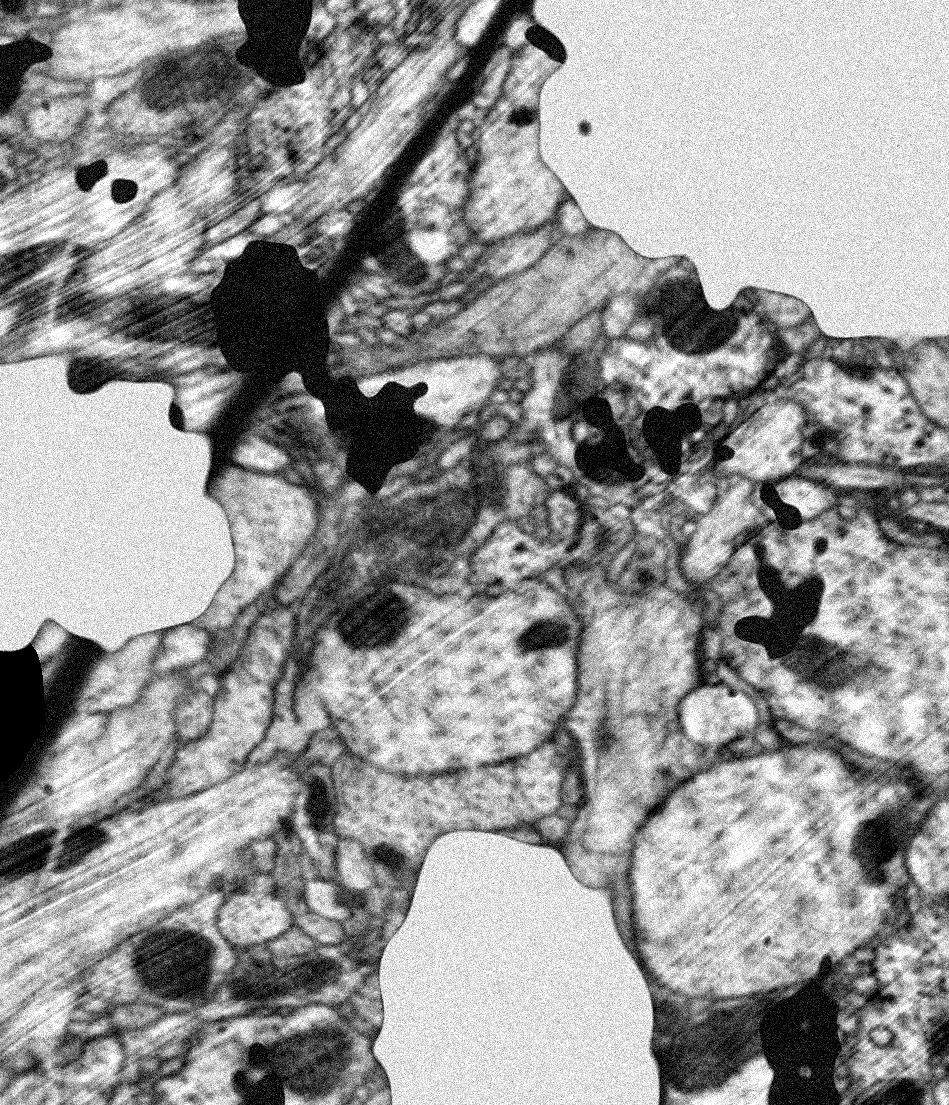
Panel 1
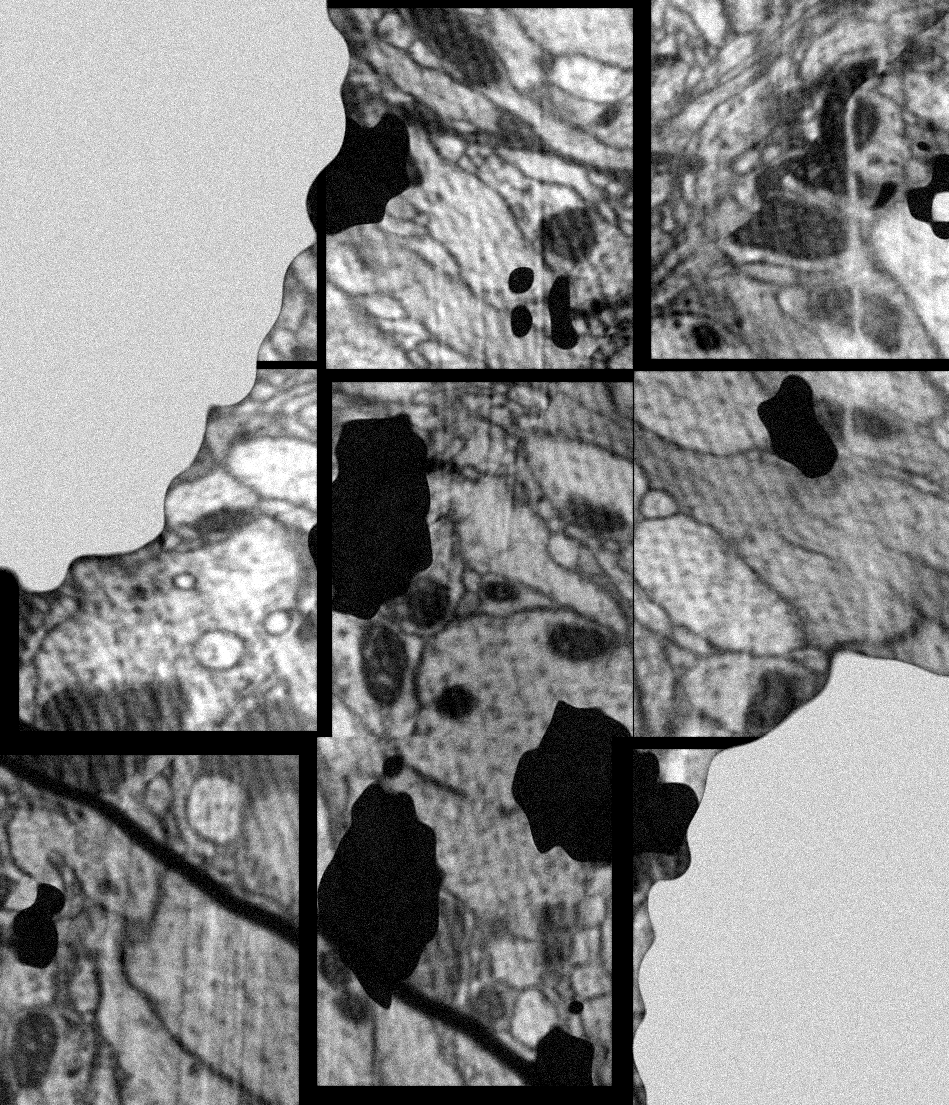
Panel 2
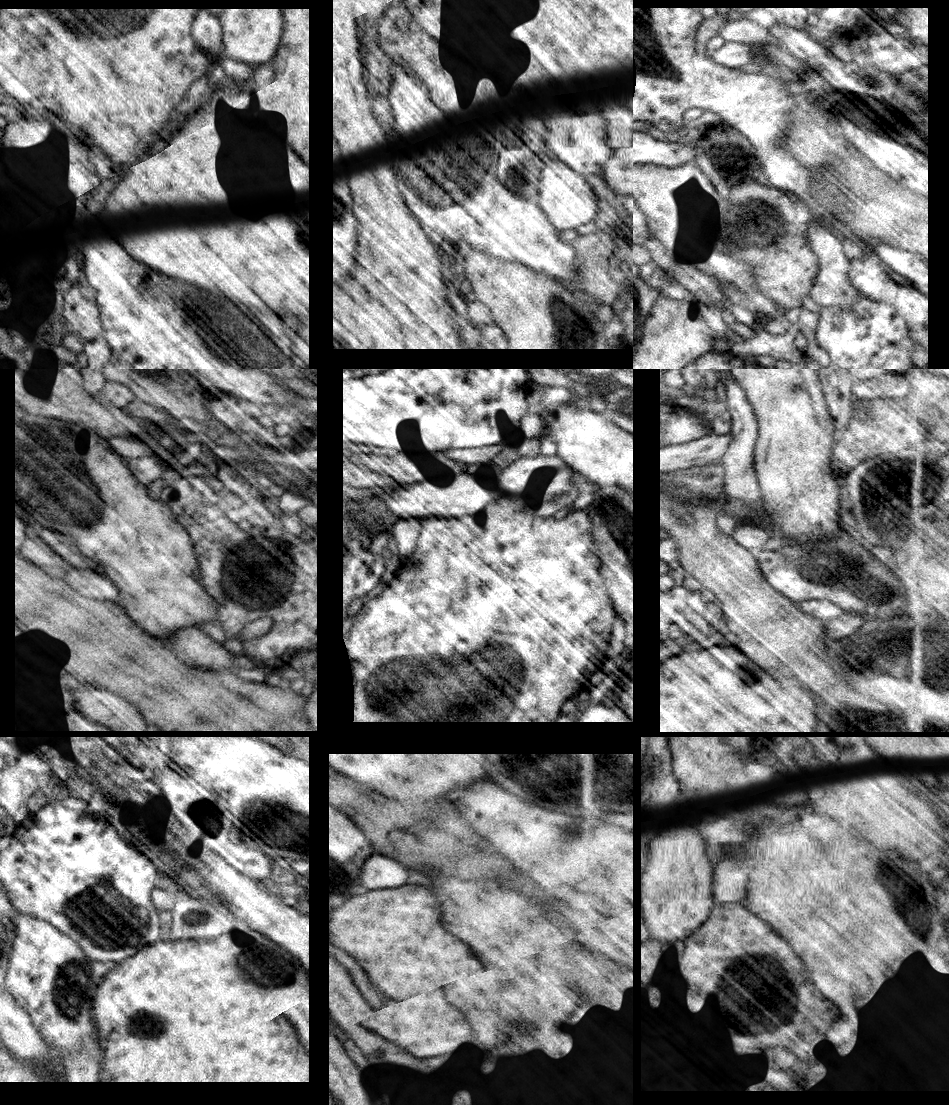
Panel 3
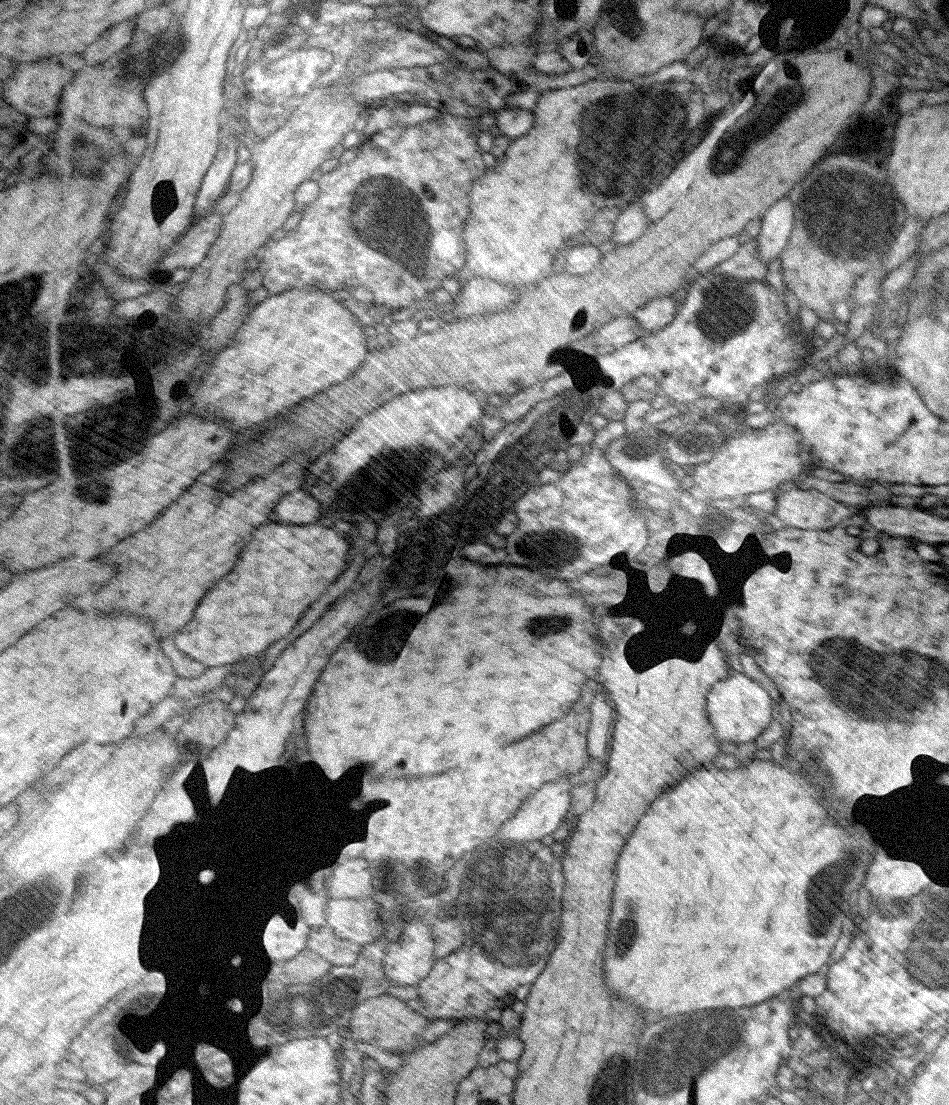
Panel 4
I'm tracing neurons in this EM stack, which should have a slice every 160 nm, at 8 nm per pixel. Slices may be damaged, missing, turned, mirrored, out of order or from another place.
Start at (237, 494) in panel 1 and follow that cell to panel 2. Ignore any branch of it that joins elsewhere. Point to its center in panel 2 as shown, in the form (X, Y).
(680, 563)

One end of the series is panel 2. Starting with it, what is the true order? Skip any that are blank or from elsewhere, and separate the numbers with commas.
2, 3, 4, 1

